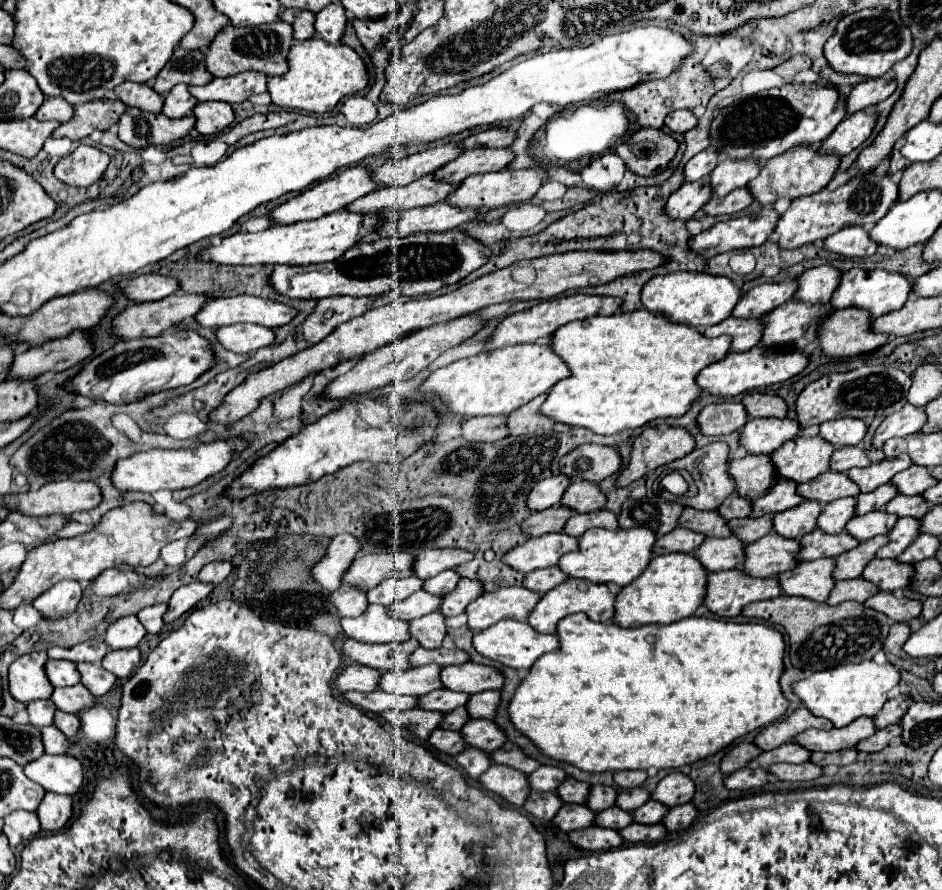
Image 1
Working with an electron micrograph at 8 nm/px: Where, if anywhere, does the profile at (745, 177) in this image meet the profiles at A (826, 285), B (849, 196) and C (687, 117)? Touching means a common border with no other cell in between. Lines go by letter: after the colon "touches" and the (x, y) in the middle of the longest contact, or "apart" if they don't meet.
A: apart
B: apart
C: apart

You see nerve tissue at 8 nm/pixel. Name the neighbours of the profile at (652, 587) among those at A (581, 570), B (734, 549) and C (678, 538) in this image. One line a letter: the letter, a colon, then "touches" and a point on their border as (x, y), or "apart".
A: touches (637, 575)
B: touches (699, 563)
C: touches (673, 552)

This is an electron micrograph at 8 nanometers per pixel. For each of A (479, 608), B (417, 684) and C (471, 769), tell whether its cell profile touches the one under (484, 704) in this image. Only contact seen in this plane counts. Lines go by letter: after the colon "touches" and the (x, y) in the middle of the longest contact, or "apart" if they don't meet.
A: apart
B: apart
C: apart

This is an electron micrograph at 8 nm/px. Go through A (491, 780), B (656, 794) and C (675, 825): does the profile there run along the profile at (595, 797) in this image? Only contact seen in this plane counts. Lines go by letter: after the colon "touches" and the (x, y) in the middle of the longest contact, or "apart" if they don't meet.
A: apart
B: apart
C: apart

